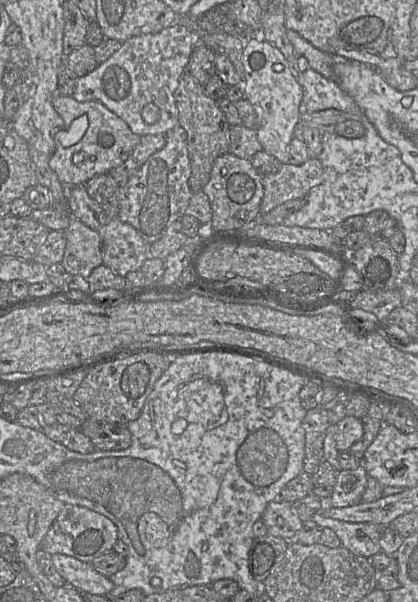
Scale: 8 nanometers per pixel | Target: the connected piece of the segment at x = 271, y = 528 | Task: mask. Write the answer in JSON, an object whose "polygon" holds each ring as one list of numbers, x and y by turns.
{"polygon":[[282,499,269,502,261,519,269,534,288,541,303,527,303,522,292,509,291,503]]}

